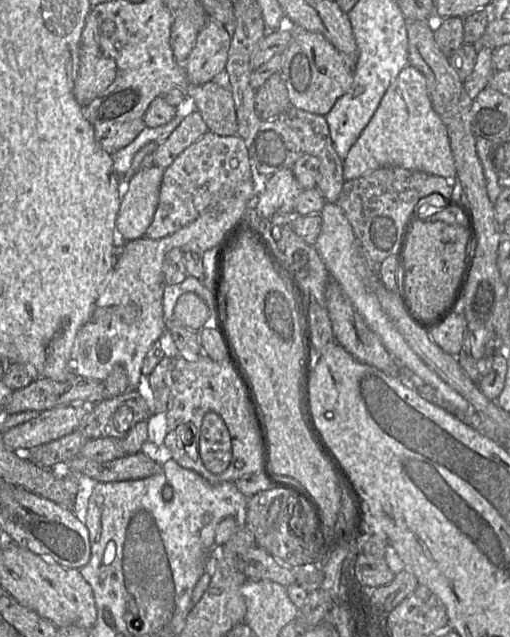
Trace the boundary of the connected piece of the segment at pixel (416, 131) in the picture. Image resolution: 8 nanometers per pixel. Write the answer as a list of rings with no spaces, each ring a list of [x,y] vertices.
[[[411,65],[388,87],[371,120],[351,146],[343,160],[343,177],[349,181],[381,167],[400,167],[456,179],[447,128],[432,107],[425,77]]]

